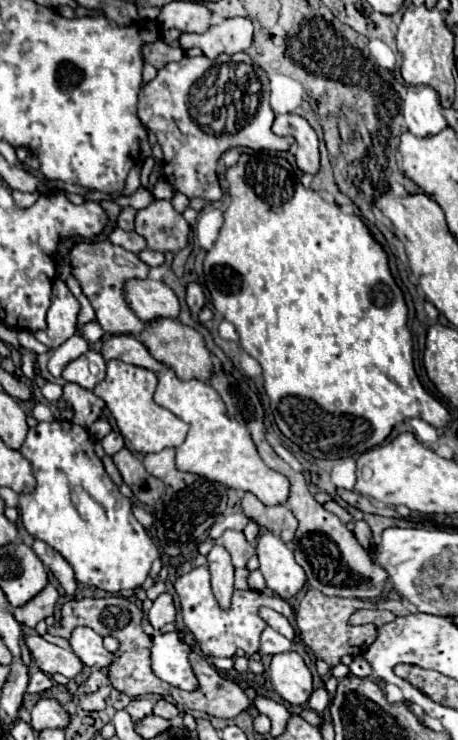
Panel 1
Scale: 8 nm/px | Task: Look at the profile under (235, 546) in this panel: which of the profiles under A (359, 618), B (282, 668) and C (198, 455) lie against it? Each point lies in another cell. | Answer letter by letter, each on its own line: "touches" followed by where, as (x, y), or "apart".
A: apart
B: apart
C: apart

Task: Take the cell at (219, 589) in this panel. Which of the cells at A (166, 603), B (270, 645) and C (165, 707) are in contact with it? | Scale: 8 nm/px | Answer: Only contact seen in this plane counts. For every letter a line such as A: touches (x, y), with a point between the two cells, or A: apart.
A: apart
B: apart
C: apart

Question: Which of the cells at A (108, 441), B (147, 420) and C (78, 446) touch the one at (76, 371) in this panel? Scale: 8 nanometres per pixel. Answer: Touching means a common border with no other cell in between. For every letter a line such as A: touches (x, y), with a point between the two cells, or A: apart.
A: apart
B: touches (99, 382)
C: apart

